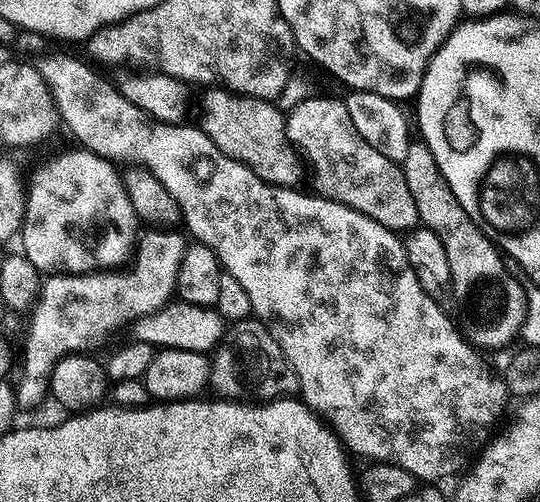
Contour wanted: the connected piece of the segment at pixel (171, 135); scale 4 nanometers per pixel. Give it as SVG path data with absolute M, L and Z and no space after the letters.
M49 53L42 61L36 62L39 75L43 75L55 99L58 118L63 122L64 127L66 125L69 128L70 135L77 140L74 142L80 148L90 149L95 155L125 167L140 167L151 171L151 175L155 175L155 179L159 179L159 183L163 183L163 187L167 187L167 191L175 195L175 203L179 203L181 208L184 228L189 228L188 236L194 242L211 247L211 251L215 251L219 259L222 270L228 276L239 279L243 291L247 291L251 299L252 316L260 321L279 343L283 355L291 363L299 379L300 400L304 401L337 434L338 441L350 454L358 453L361 457L369 457L367 459L370 462L398 465L409 471L413 478L421 483L437 483L440 477L449 477L457 472L460 474L470 464L474 454L490 440L494 432L493 424L504 415L505 404L511 401L511 394L506 389L504 380L498 374L496 377L489 370L488 363L481 358L484 356L465 340L454 318L444 314L435 299L431 299L431 296L423 291L416 277L416 270L408 261L402 238L394 230L375 223L375 219L355 211L350 205L339 203L334 198L314 195L312 192L311 194L300 193L302 191L300 188L272 185L270 181L259 179L255 171L223 155L223 151L215 147L215 143L207 136L204 128L197 126L196 129L195 126L189 125L190 123L173 124L157 121L151 114L144 113L135 104L129 102L116 84L112 85L107 78L100 77L96 73L98 70L88 60L85 61L80 61L69 53Z

